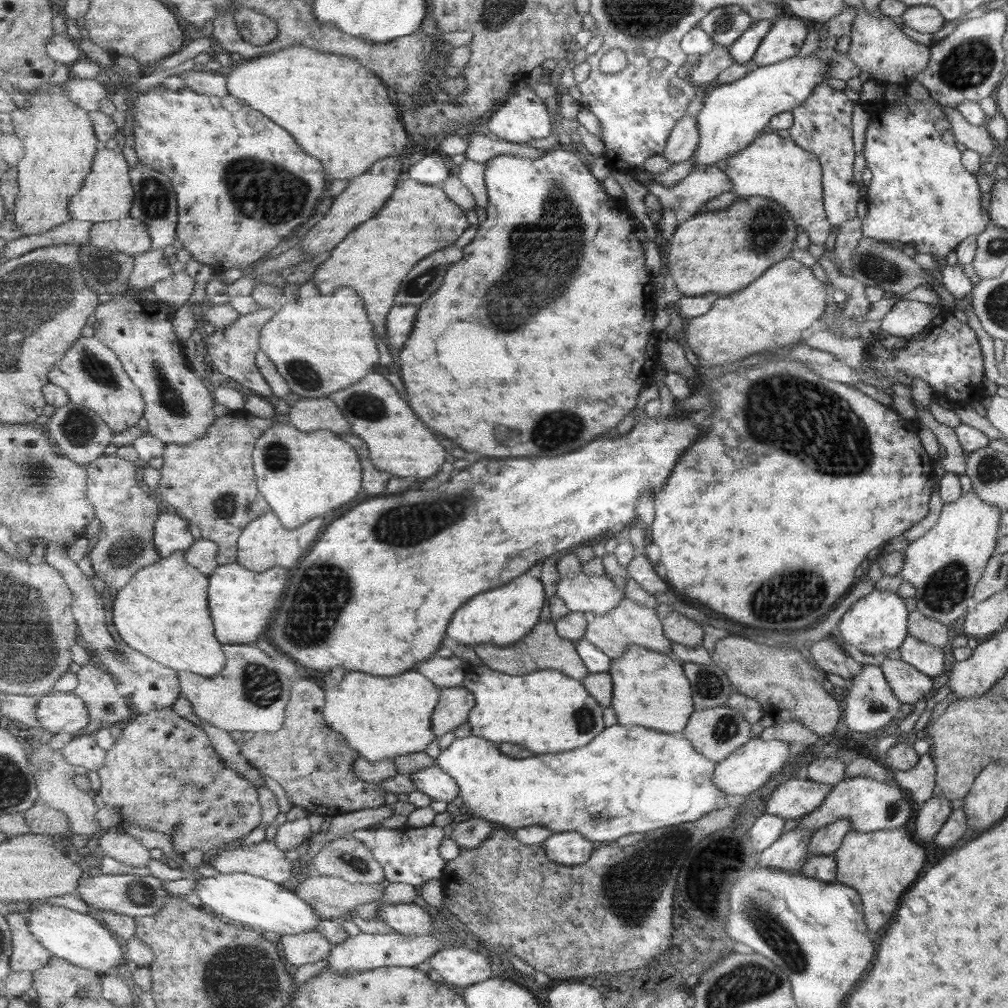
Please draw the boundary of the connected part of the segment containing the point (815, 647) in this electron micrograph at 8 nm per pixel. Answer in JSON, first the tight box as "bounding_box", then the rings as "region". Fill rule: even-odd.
{"bounding_box":[809,640,852,683],"region":[[[828,640],[812,642],[809,652],[823,674],[837,675],[847,683],[851,680],[852,675],[848,673],[843,653],[833,642]]]}

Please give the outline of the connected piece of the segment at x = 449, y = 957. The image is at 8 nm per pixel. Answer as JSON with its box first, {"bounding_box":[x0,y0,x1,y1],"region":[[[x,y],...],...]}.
{"bounding_box":[429,947,496,987],"region":[[[445,947],[429,958],[431,967],[452,986],[463,987],[491,978],[496,964],[468,947]]]}

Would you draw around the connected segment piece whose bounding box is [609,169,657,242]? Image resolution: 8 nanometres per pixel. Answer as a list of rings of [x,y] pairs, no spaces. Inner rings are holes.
[[[610,170],[611,176],[621,187],[625,195],[624,202],[627,202],[627,209],[635,214],[635,219],[641,225],[641,229],[645,233],[645,237],[649,241],[657,241],[656,224],[652,223],[647,213],[648,210],[644,206],[644,197],[649,192],[644,184],[634,180],[629,171],[619,172],[618,170]]]

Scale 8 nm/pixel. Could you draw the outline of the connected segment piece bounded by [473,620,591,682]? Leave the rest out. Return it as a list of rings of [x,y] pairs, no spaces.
[[[555,621],[539,622],[531,634],[527,635],[519,645],[501,647],[498,645],[477,645],[474,651],[482,660],[483,664],[490,666],[493,670],[502,671],[509,675],[527,675],[535,672],[552,669],[569,675],[570,678],[583,681],[590,673],[587,665],[578,654],[576,643],[562,638],[555,627]]]

